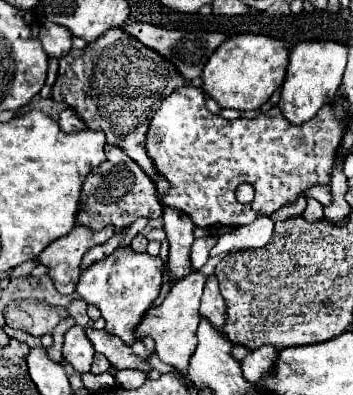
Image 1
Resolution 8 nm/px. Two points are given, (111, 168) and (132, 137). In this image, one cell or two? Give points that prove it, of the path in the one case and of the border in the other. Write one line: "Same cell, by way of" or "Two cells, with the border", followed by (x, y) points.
Two cells, with the border (107, 144), (120, 148), (131, 160), (134, 160), (143, 169), (143, 172), (146, 172), (147, 176), (153, 180), (159, 198), (161, 198)

